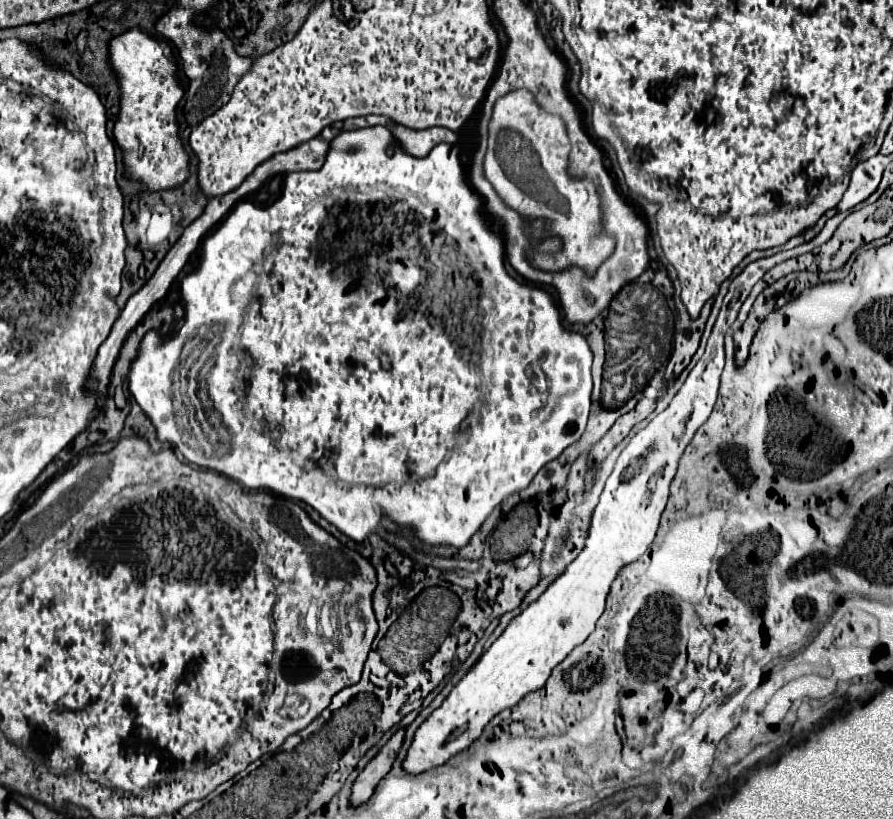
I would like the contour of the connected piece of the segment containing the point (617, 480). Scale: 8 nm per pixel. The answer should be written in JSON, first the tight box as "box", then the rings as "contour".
{"box":[403,213,847,775],"contour":[[[837,213],[831,217],[823,231],[811,241],[803,243],[791,251],[777,253],[775,257],[759,259],[749,263],[741,275],[731,281],[729,293],[725,295],[719,319],[711,331],[707,353],[689,373],[683,387],[677,391],[669,407],[659,413],[649,425],[637,431],[627,447],[621,451],[613,473],[609,475],[601,501],[595,507],[591,531],[587,535],[583,551],[565,569],[561,577],[549,589],[531,603],[519,617],[515,617],[505,633],[491,645],[491,649],[479,659],[479,663],[451,689],[441,707],[437,707],[415,731],[413,743],[403,759],[403,771],[419,775],[427,769],[447,763],[453,755],[467,749],[483,731],[483,727],[505,707],[517,705],[527,693],[537,691],[545,685],[555,665],[559,665],[577,645],[581,645],[595,629],[597,619],[605,611],[605,599],[621,567],[637,561],[655,539],[659,527],[659,517],[665,509],[669,497],[669,483],[675,475],[677,463],[691,441],[693,433],[707,421],[713,411],[719,377],[725,365],[723,357],[723,337],[729,325],[737,319],[743,301],[749,297],[753,285],[775,265],[785,259],[809,253],[811,249],[823,245],[831,239],[837,225],[847,213]]]}

